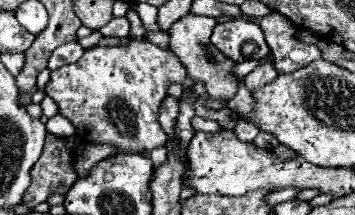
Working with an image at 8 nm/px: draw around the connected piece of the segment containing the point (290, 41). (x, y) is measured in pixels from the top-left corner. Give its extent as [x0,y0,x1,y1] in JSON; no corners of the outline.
[274,23,320,73]

